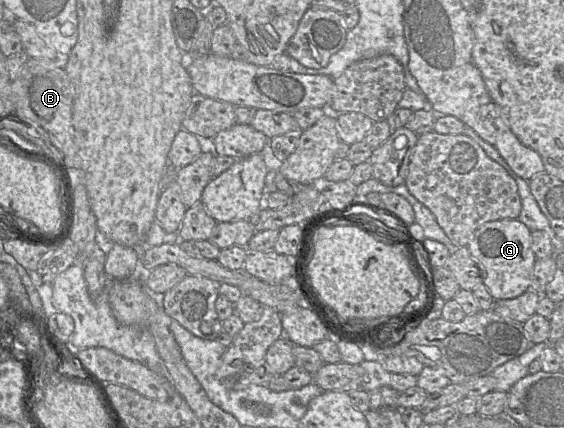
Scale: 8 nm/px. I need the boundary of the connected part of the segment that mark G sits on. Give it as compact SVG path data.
M501 219L483 224L467 245L481 269L482 282L494 300L513 299L530 289L536 257L532 251L530 229L516 219Z

